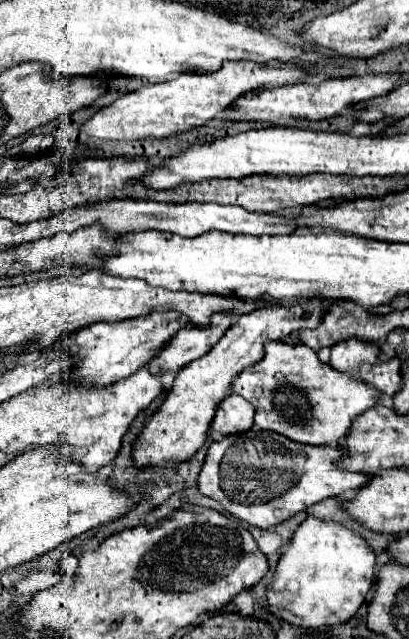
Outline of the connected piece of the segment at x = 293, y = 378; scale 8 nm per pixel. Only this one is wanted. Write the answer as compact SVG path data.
M267 342L265 358L243 370L233 380L233 390L255 406L255 424L259 428L311 446L341 446L351 422L381 400L381 392L373 384L321 362L317 352L305 344L287 342Z

